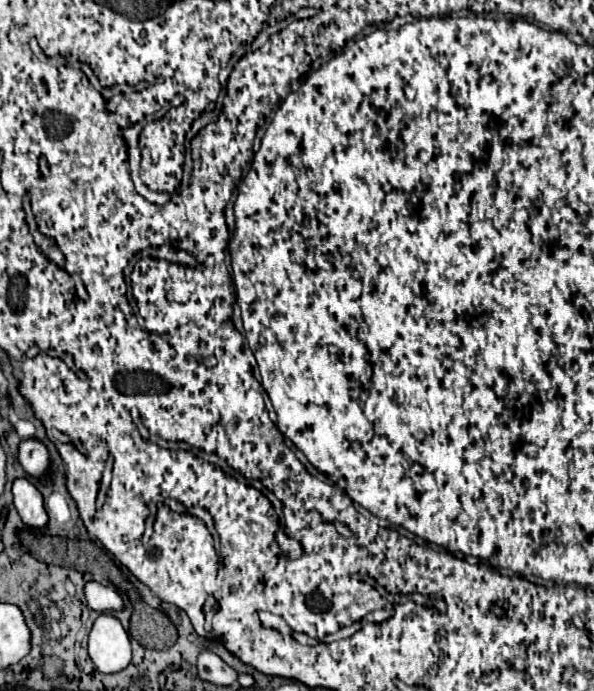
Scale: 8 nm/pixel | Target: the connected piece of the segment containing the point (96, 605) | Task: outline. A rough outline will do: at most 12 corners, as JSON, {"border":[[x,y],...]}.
{"border":[[96,581],[86,583],[88,607],[98,613],[122,611],[124,599]]}

